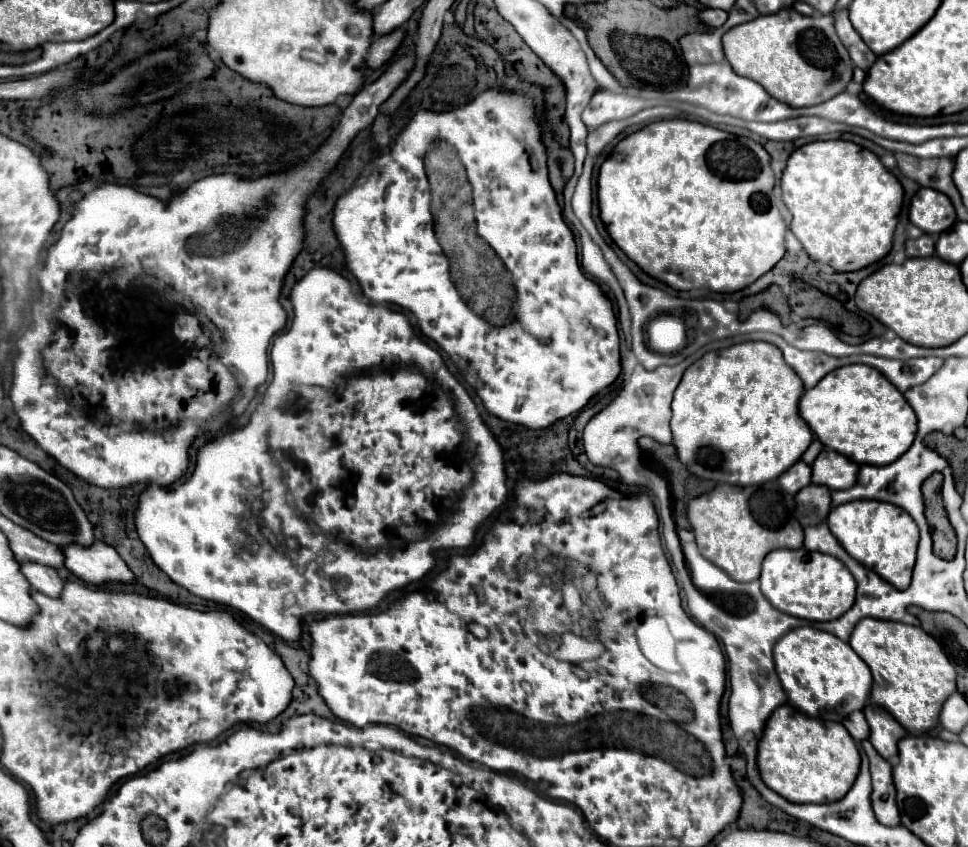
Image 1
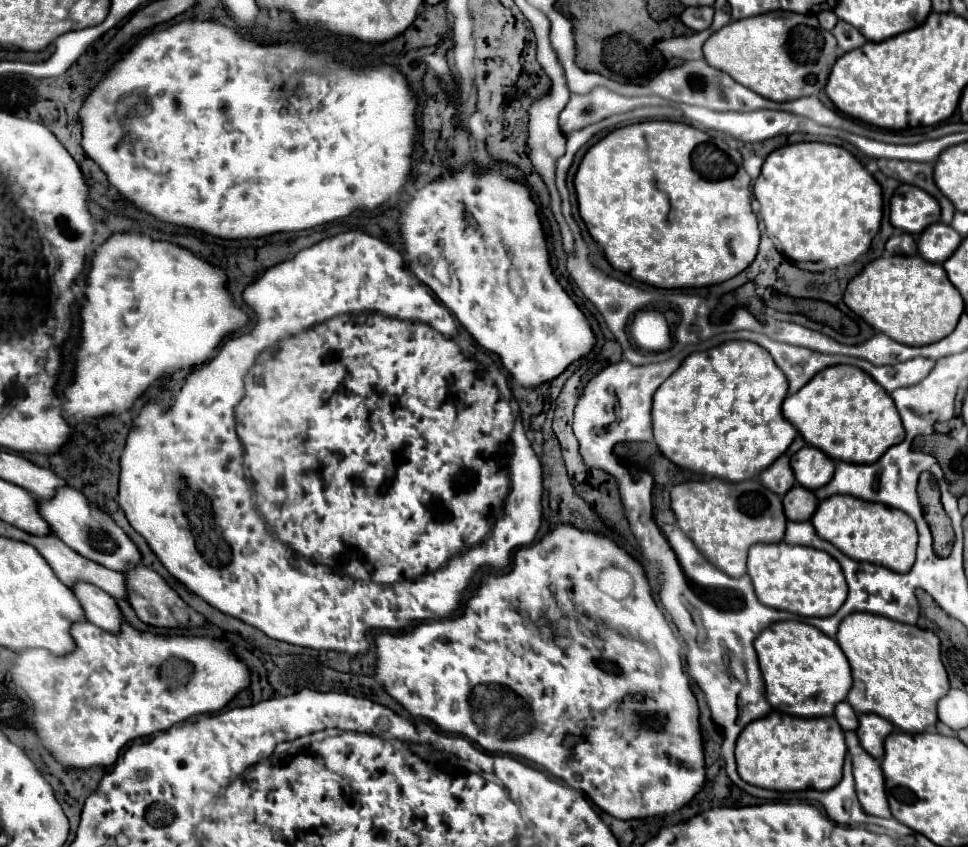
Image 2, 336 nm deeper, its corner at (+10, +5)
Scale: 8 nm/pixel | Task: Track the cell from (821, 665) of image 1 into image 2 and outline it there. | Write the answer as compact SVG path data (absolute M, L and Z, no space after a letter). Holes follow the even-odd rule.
M775 622L757 636L755 650L767 702L779 712L801 718L833 716L835 706L843 702L851 690L851 668L843 650L815 626L803 622Z

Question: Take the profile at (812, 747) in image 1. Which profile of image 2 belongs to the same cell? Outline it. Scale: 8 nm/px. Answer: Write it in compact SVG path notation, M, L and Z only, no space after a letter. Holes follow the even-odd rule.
M773 710L763 720L743 728L737 740L735 758L739 776L747 784L791 792L791 790L831 790L841 780L841 768L847 754L843 730L835 718L797 718Z

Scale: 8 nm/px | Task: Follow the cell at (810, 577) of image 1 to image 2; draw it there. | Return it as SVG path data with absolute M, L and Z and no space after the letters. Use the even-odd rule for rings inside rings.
M785 542L755 544L749 548L747 574L761 604L797 616L833 616L847 598L847 582L841 566L827 552L807 546L791 546Z

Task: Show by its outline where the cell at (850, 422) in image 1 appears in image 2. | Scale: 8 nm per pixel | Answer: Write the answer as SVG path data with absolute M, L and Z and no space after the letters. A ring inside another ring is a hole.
M831 366L815 374L807 382L807 388L785 398L783 416L801 432L809 446L843 462L873 464L887 448L905 438L893 398L867 372L855 366Z

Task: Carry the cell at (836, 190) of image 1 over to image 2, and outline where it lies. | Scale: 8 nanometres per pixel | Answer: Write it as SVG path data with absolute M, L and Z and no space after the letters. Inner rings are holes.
M797 142L771 152L763 164L761 176L753 184L753 194L761 204L761 216L767 236L775 248L801 270L823 272L855 262L871 246L883 218L883 196L879 182L845 148L823 142Z

